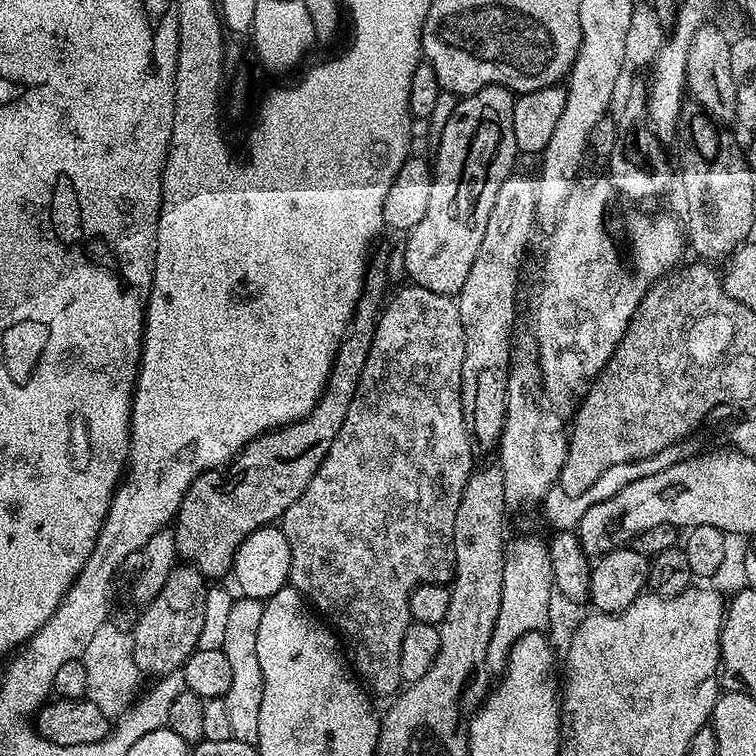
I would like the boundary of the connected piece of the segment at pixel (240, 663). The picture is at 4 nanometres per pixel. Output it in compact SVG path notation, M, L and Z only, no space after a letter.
M237 598L224 616L222 647L230 661L230 690L223 696L226 714L230 718L232 739L247 744L258 741L258 713L262 710L262 666L258 666L258 625L262 623L263 599Z

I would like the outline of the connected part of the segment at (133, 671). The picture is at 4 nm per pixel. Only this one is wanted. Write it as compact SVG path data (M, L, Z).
M107 620L97 629L89 645L83 651L81 660L86 669L86 698L106 714L108 719L115 720L132 702L134 702L142 673L134 660L133 638L129 631L124 631Z

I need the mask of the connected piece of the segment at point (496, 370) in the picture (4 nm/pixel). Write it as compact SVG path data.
M513 174L502 182L498 195L494 197L494 210L490 210L490 222L486 222L486 234L482 234L482 246L474 254L470 274L462 290L454 298L458 306L458 318L462 318L464 335L464 361L462 362L462 410L468 438L477 453L488 452L500 443L502 426L506 418L508 401L508 374L512 367L512 323L516 320L516 283L520 280L520 262L528 239L536 228L536 181L530 175Z

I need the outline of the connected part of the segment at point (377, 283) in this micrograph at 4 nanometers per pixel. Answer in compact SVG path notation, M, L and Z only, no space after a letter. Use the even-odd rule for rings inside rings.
M373 255L364 273L364 292L360 295L352 323L348 325L348 335L344 337L339 350L336 351L336 360L332 363L332 375L328 377L328 385L324 387L324 392L314 410L310 410L308 416L303 416L293 424L285 424L282 428L263 432L261 436L250 441L224 467L211 468L208 472L198 474L194 482L190 482L174 521L176 555L183 563L198 569L209 581L216 580L219 576L227 577L233 571L235 554L241 542L252 531L279 521L284 512L290 510L290 506L294 506L298 498L302 498L306 486L310 486L310 478L314 478L318 466L322 466L322 458L326 458L330 442L338 438L338 430L342 430L342 422L346 422L346 414L350 411L350 402L354 402L354 390L358 390L358 378L362 378L362 366L366 366L366 354L370 354L370 342L376 333L376 321L380 319L382 305L389 291L387 288L388 260L384 256Z

